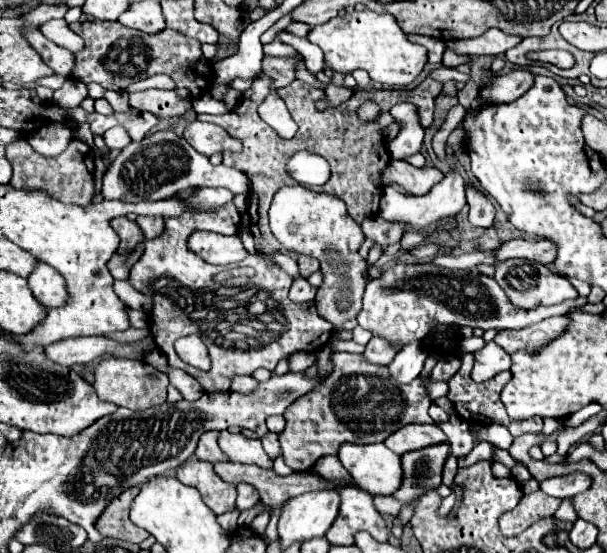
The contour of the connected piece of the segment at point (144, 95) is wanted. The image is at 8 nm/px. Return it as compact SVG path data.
M143 90L129 94L131 108L151 112L159 118L177 118L191 110L190 99L182 99L173 90Z

